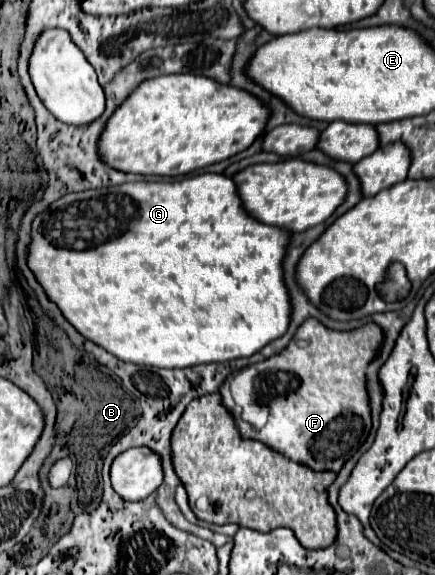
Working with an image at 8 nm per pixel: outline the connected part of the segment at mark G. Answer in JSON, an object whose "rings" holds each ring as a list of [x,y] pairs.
{"rings":[[[202,173],[174,183],[140,181],[140,183],[124,183],[114,187],[66,193],[64,197],[56,199],[50,205],[48,215],[42,223],[36,223],[36,219],[32,221],[26,263],[34,273],[36,281],[46,291],[48,299],[58,305],[66,321],[82,337],[86,337],[88,341],[100,345],[114,357],[128,363],[150,365],[160,369],[184,369],[202,363],[222,363],[230,359],[250,357],[258,353],[264,345],[286,333],[288,317],[290,317],[290,297],[286,297],[286,287],[282,281],[282,257],[286,253],[288,239],[290,235],[286,235],[286,231],[274,231],[274,227],[262,227],[262,223],[254,223],[254,219],[246,219],[242,211],[238,211],[238,199],[234,199],[234,183],[230,183],[230,177],[218,173]]]}

